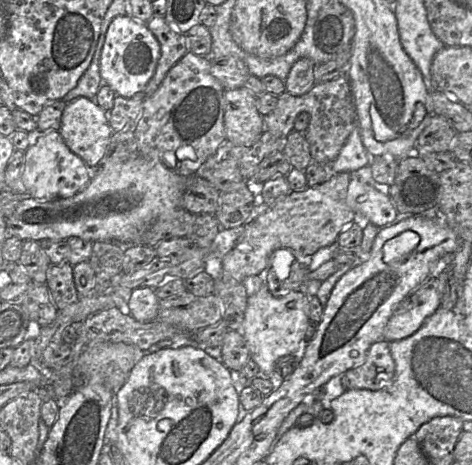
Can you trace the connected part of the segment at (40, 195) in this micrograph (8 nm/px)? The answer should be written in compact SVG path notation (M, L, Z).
M59 131L39 132L31 138L31 144L25 150L24 169L21 175L28 196L38 200L71 197L84 189L91 177L90 167L68 148Z

